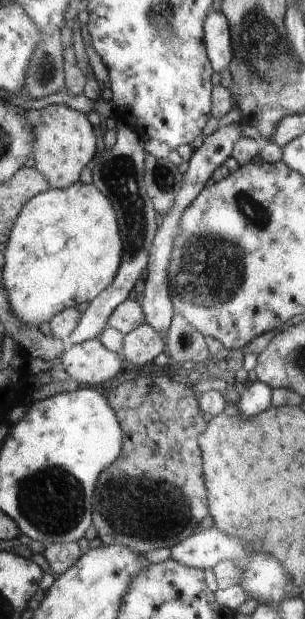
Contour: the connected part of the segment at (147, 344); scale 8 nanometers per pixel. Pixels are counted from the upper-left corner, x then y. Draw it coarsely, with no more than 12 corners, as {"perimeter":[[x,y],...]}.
{"perimeter":[[146,322],[123,335],[123,358],[144,367],[163,352]]}

